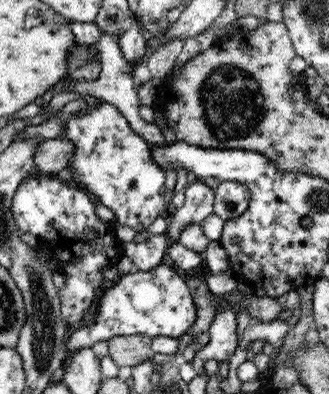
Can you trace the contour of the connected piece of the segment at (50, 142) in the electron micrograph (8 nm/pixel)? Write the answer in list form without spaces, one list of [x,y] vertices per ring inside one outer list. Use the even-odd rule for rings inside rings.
[[[55,138],[41,141],[33,155],[33,172],[57,173],[64,167],[71,165],[71,159],[75,157],[75,144],[67,138]]]

